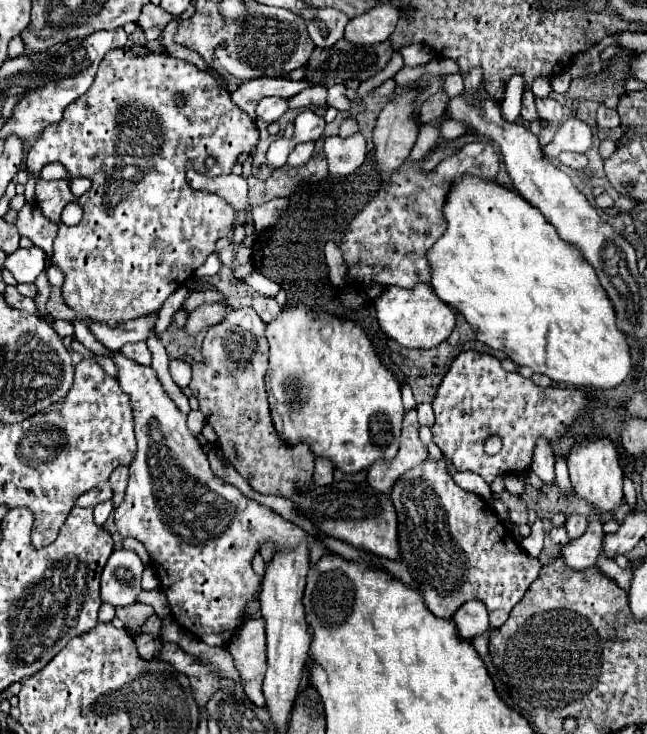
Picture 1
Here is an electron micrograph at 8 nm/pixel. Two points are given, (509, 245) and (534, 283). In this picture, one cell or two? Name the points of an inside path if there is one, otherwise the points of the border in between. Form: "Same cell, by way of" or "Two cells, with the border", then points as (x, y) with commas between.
Same cell, by way of (517, 271)

